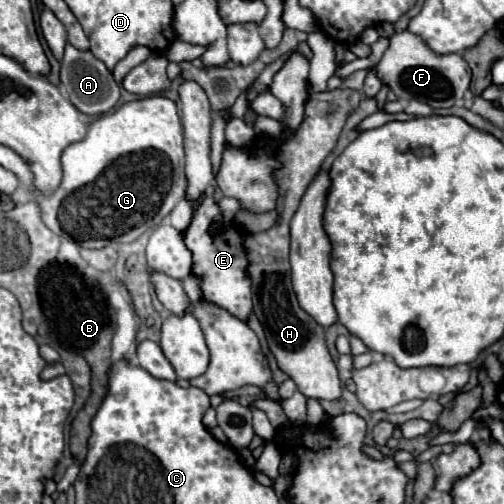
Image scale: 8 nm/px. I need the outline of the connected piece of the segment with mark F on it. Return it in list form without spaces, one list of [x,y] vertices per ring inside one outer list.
[[[402,30],[390,38],[390,44],[374,66],[376,76],[384,86],[388,86],[398,98],[420,100],[432,108],[450,108],[454,106],[464,92],[468,90],[472,72],[462,54],[436,54],[428,44],[414,32]]]

